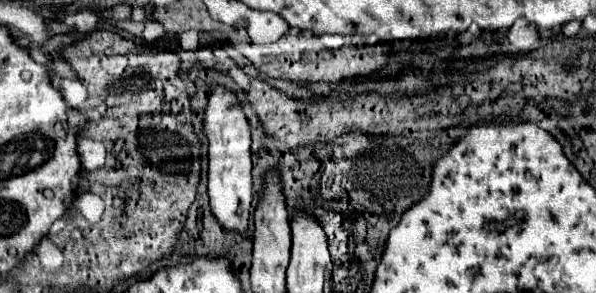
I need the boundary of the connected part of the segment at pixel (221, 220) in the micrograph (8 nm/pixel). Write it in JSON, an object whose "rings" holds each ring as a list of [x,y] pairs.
{"rings":[[[214,87],[204,111],[204,131],[210,141],[210,169],[208,169],[208,197],[210,211],[218,225],[226,231],[246,237],[252,193],[252,159],[250,159],[250,125],[244,117],[242,105],[234,93],[224,87]]]}

